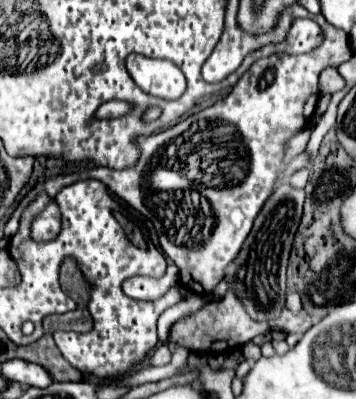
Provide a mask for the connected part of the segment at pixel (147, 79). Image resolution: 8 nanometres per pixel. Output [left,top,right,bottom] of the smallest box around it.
[126,54,186,100]

